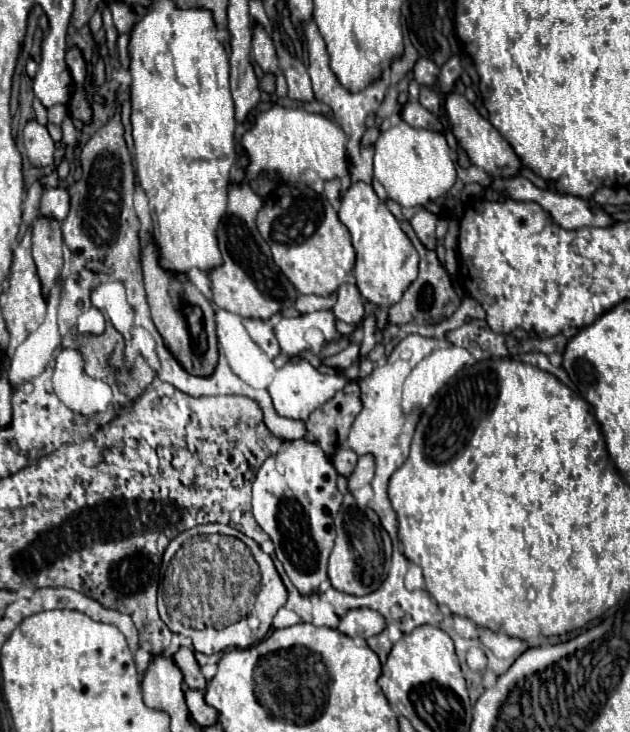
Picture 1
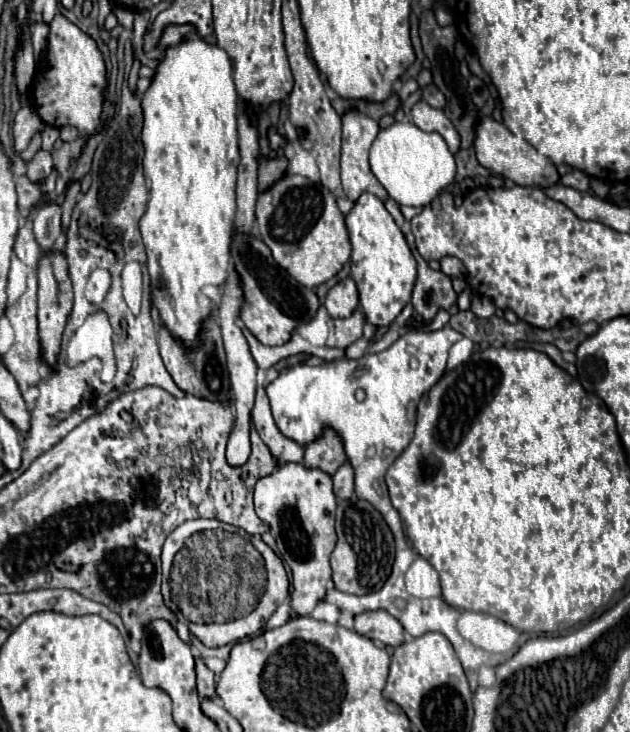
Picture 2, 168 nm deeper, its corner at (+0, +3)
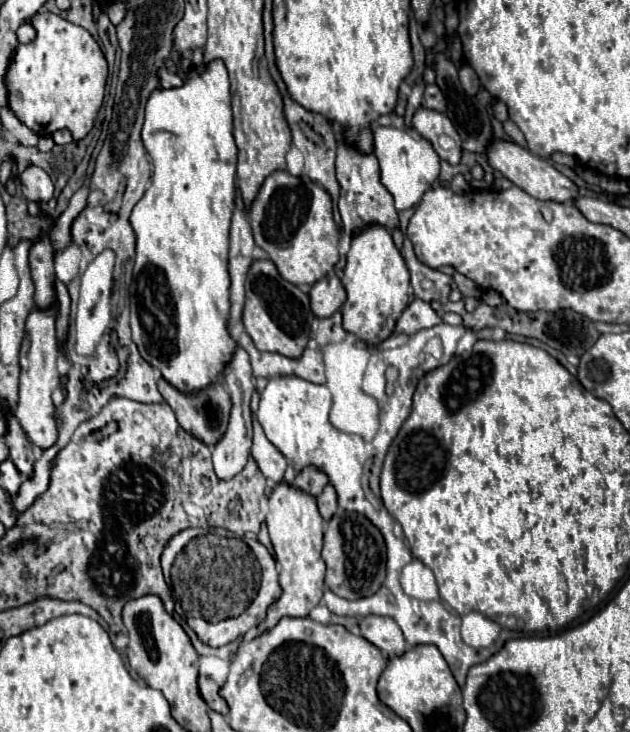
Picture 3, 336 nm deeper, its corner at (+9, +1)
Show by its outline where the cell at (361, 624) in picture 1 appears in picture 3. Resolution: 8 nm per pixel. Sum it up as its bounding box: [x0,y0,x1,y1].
[358,616,406,658]

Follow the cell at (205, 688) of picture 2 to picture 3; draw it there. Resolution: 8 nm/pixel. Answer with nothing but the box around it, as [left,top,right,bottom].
[198,676,228,714]

